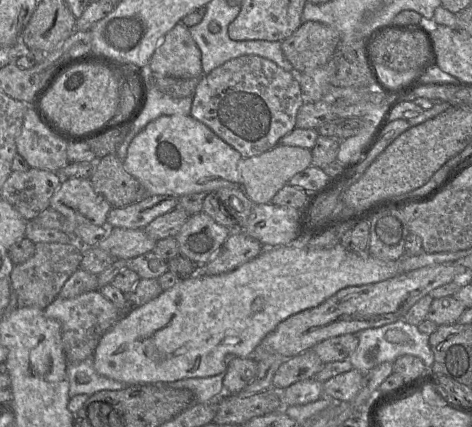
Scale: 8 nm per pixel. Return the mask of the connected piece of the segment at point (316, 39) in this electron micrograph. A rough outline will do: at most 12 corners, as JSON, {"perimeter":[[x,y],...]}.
{"perimeter":[[308,21],[283,40],[294,73],[335,55],[337,30]]}

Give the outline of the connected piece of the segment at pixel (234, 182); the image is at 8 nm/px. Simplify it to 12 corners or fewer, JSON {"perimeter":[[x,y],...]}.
{"perimeter":[[191,115],[135,136],[149,195],[243,190],[237,150]]}

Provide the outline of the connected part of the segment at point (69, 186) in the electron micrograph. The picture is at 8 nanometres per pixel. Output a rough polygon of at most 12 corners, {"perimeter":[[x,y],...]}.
{"perimeter":[[90,179],[61,183],[50,207],[70,222],[106,225],[112,206]]}

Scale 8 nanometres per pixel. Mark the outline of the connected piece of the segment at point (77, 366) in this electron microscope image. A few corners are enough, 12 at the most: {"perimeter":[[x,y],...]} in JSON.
{"perimeter":[[94,356],[69,363],[69,397],[127,385],[100,375]]}

